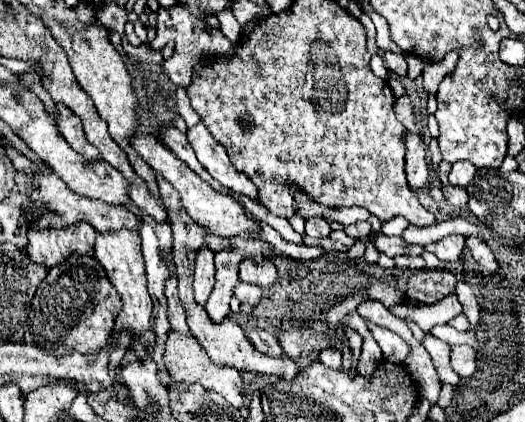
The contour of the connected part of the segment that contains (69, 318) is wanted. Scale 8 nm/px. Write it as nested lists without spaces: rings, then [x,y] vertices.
[[[89,254],[71,256],[67,262],[53,266],[47,278],[41,282],[39,290],[35,292],[23,340],[39,346],[41,350],[53,356],[71,354],[73,350],[81,354],[91,354],[111,346],[109,348],[109,376],[115,382],[115,370],[119,368],[127,348],[131,346],[129,330],[117,334],[117,346],[111,344],[115,338],[113,334],[115,318],[121,306],[123,306],[121,296],[109,282],[103,266],[95,260],[95,256],[89,256]]]

